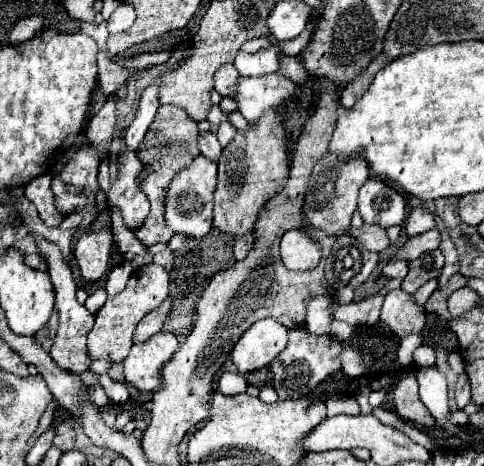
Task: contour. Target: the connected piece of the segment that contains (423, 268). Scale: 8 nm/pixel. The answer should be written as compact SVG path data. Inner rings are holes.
M439 249L423 253L419 259L415 259L415 261L409 263L409 273L403 279L401 287L407 293L415 293L427 281L437 279L441 275L441 269L443 269L443 255L441 255Z

